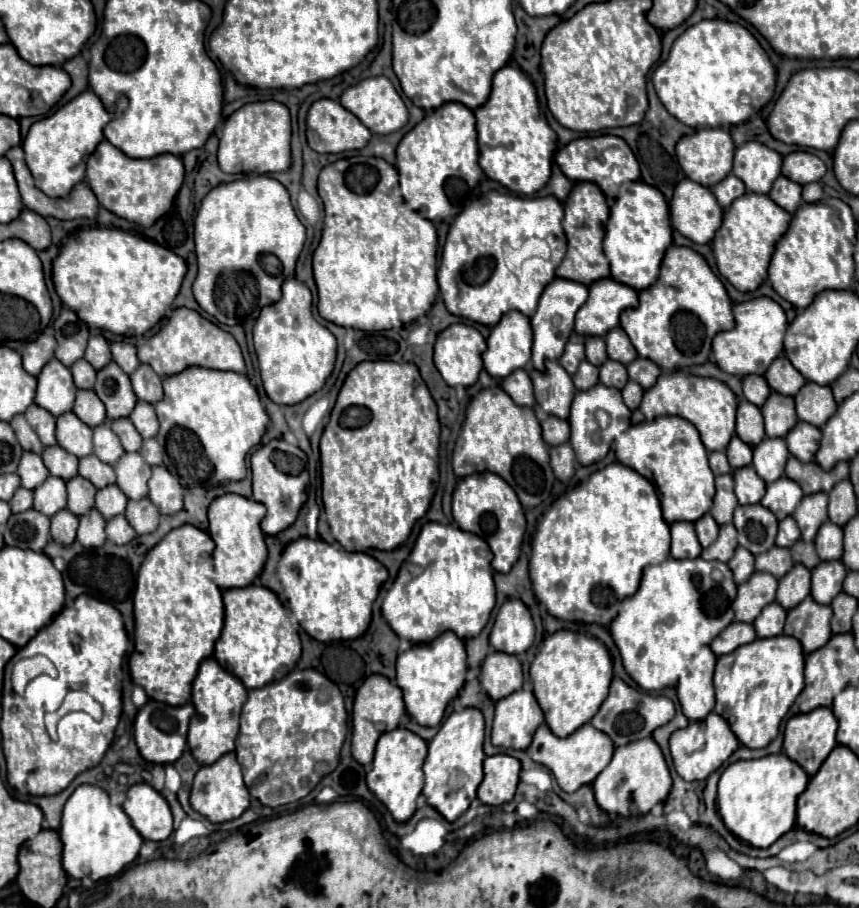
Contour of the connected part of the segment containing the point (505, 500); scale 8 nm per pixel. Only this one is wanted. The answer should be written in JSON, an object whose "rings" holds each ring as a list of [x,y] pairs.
{"rings":[[[475,472],[461,478],[453,492],[453,518],[461,530],[473,532],[489,544],[493,552],[491,566],[497,572],[511,570],[519,558],[525,532],[525,514],[515,490],[501,476],[493,472]]]}

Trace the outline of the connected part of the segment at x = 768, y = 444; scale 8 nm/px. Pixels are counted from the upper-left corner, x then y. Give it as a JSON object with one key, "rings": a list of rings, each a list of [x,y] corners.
{"rings":[[[765,436],[757,446],[753,446],[753,468],[769,484],[783,476],[789,450],[783,438]]]}

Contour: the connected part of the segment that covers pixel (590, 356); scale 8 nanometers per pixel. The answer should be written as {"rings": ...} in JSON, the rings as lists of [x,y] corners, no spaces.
{"rings":[[[585,338],[585,352],[587,352],[587,360],[595,366],[601,366],[607,360],[603,338]]]}

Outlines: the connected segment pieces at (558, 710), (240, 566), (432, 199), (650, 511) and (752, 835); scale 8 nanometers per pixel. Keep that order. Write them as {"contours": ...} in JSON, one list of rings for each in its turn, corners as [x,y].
{"contours":[[[[557,630],[549,634],[539,646],[539,654],[531,662],[533,692],[545,712],[545,722],[559,738],[573,734],[579,726],[597,714],[601,702],[607,698],[613,678],[611,656],[603,642],[593,636],[577,634],[571,630]]],[[[223,494],[215,498],[208,508],[209,526],[207,534],[215,542],[213,562],[215,562],[215,584],[221,588],[221,600],[225,588],[243,588],[257,580],[267,560],[265,534],[259,522],[265,516],[265,506],[257,500],[249,500],[239,494]]],[[[447,102],[427,112],[397,146],[395,166],[399,170],[399,190],[401,198],[405,198],[405,208],[419,212],[431,222],[451,222],[463,210],[465,202],[469,202],[473,188],[483,178],[477,158],[475,116],[467,106],[461,106],[461,102]]],[[[613,462],[593,472],[585,482],[561,494],[545,512],[531,541],[529,576],[533,592],[547,612],[559,620],[609,626],[623,598],[631,596],[647,564],[661,564],[670,554],[670,527],[661,514],[661,502],[653,484],[633,468]]],[[[769,754],[759,760],[737,760],[725,768],[719,780],[717,808],[725,826],[743,842],[767,848],[795,826],[797,796],[807,788],[809,776],[785,754]]]]}

